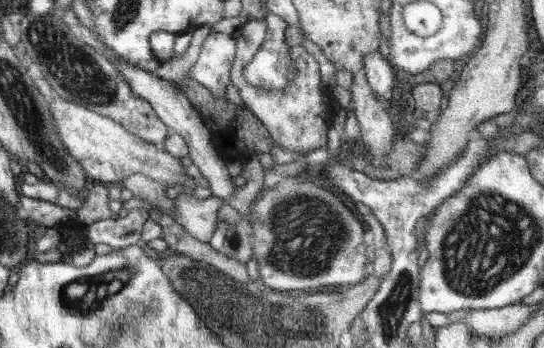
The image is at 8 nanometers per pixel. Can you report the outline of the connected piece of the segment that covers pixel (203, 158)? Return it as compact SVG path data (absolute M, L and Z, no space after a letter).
M115 62L117 71L123 75L123 78L129 83L131 92L139 98L144 98L151 104L157 116L168 126L180 134L187 143L189 158L192 158L193 166L197 167L204 178L208 181L208 187L211 188L213 196L223 199L226 202L235 192L235 183L233 177L228 173L226 164L223 162L221 154L211 143L211 131L202 119L201 113L192 105L188 96L179 90L171 81L161 79L157 75L151 75L133 64L125 62Z

